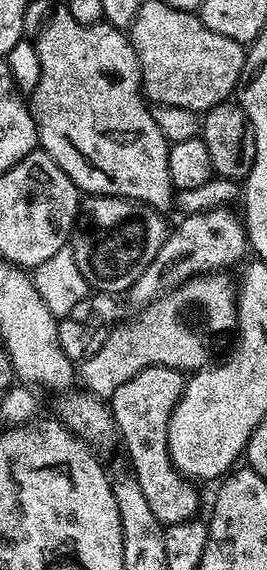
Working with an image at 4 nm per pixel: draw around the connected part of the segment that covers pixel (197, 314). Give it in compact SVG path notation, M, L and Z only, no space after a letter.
M224 271L196 276L164 296L158 296L138 312L141 313L130 324L118 323L109 328L103 346L99 346L99 352L80 361L79 380L85 383L83 388L86 393L100 398L111 397L115 390L119 390L119 386L123 386L123 382L128 382L130 378L135 378L135 374L155 366L173 368L182 374L214 367L230 351L237 336L237 289L234 277L232 280Z

